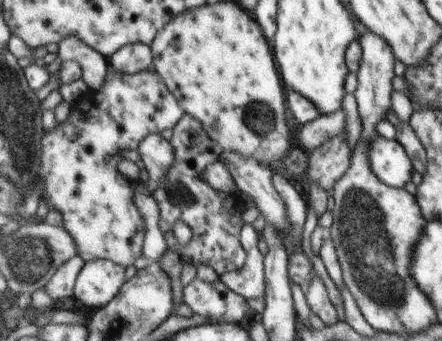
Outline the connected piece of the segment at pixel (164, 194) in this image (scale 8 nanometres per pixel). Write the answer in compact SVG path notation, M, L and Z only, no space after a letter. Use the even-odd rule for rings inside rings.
M188 113L172 129L169 143L174 149L174 163L152 193L158 203L161 218L159 227L168 249L179 254L184 262L208 265L219 277L241 269L246 262L246 251L240 244L240 231L244 221L238 218L236 199L234 195L212 189L202 179L202 171L208 165L218 162L220 153L223 153L220 145L216 145L206 135L202 125ZM176 221L182 221L192 229L191 242L186 247L182 247L174 237L173 227Z

